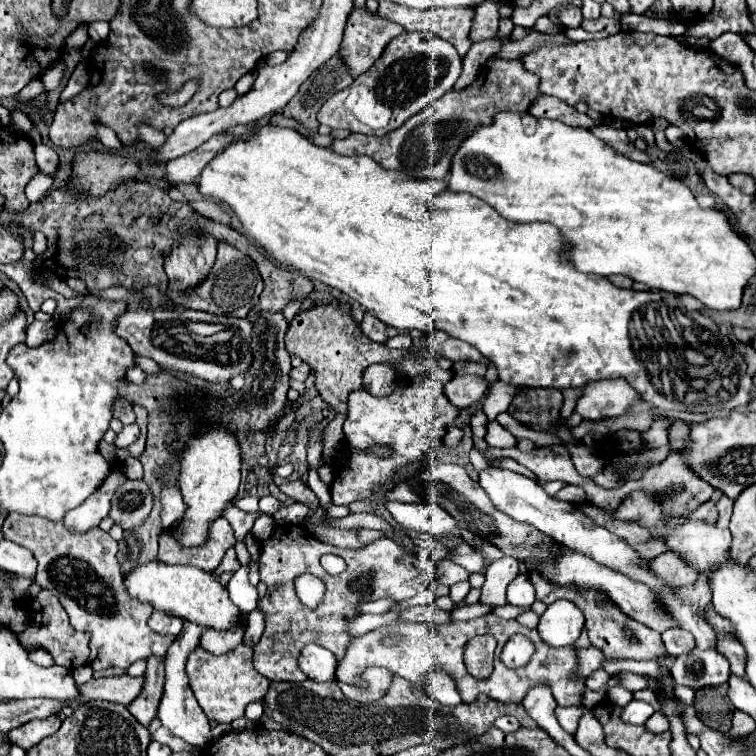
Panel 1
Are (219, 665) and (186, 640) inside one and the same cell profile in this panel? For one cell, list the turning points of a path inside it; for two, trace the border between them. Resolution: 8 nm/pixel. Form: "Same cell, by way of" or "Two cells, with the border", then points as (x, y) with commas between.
Two cells, with the border (199, 645), (192, 650), (191, 655), (188, 656), (187, 663), (185, 663), (185, 673), (187, 673), (189, 680), (188, 684), (195, 697)

